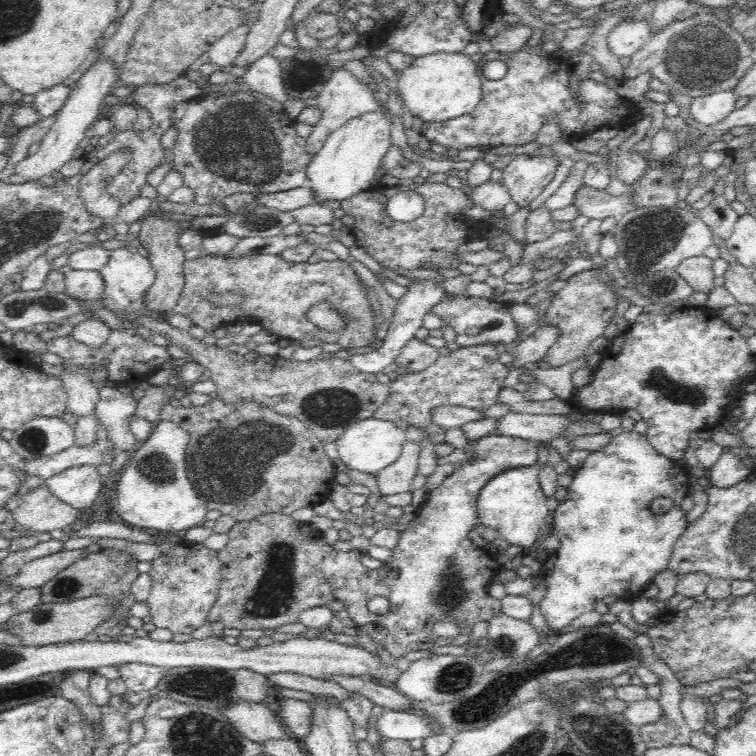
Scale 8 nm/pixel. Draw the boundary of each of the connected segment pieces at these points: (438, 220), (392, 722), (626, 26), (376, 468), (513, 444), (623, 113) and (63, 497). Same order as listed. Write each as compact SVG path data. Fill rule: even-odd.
M443 177L433 178L423 185L412 186L412 189L424 198L426 208L420 218L416 218L416 220L412 220L411 222L394 221L387 212L388 199L392 198L397 192L406 190L406 187L399 184L392 187L376 184L366 192L341 201L341 214L349 215L354 222L352 234L356 238L355 244L376 260L378 264L381 264L382 268L391 270L401 276L406 276L406 273L410 270L419 268L431 269L426 268L428 265L433 265L438 270L440 268L444 270L458 268L461 264L461 260L459 259L460 250L458 250L460 244L484 239L484 234L488 234L493 225L490 220L478 221L467 216L463 211L476 206L475 202L471 199L471 195L466 193L461 187L454 188L450 186L444 181Z
M384 709L377 716L376 728L379 736L386 740L411 741L430 736L430 725L426 719L414 714Z
M630 18L619 24L608 36L608 44L616 57L632 57L654 36L650 20Z
M371 417L348 426L342 438L338 438L336 445L340 459L346 467L377 477L382 470L397 462L406 442L405 431L400 430L396 424Z
M496 432L477 441L472 460L457 466L417 508L415 517L399 533L391 560L367 571L361 562L361 552L332 550L321 564L335 599L346 604L344 615L360 625L381 624L386 628L383 645L396 661L404 662L408 654L418 650L468 645L472 628L478 622L488 622L503 613L501 600L488 593L490 582L497 580L498 572L503 569L497 563L500 553L490 543L484 548L475 545L468 535L479 525L477 498L488 482L508 470L537 465L539 446ZM392 568L400 571L398 578L388 575ZM376 596L388 599L390 608L387 612L378 614L368 609L368 602ZM448 615L458 623L458 634L454 638L439 637L434 630L435 624Z
M538 40L538 42L535 45L528 45L524 44L520 50L514 50L514 52L510 52L508 54L502 54L497 53L494 51L490 51L486 54L484 54L484 58L480 60L480 62L476 63L476 67L478 70L478 75L480 75L481 79L481 99L480 102L476 105L476 108L467 115L461 116L460 118L453 118L452 120L447 120L444 122L427 122L422 125L421 134L424 138L427 138L432 142L434 148L437 148L442 151L448 151L452 153L457 153L461 150L470 150L470 148L476 148L476 146L490 146L490 147L496 147L497 145L502 146L524 146L525 144L530 144L532 142L535 142L536 137L538 136L538 133L540 132L540 129L550 120L554 120L556 125L560 128L560 131L563 132L563 134L566 134L566 136L570 139L576 138L576 137L584 137L586 135L590 135L595 130L598 130L599 128L605 127L613 127L613 128L624 128L626 126L634 125L634 123L640 119L641 111L639 107L636 105L636 103L633 103L629 101L628 99L618 95L617 91L614 90L614 88L611 88L610 86L606 85L606 82L600 83L598 81L594 81L591 77L586 78L585 80L582 80L580 82L580 85L576 90L574 88L571 88L571 73L572 73L572 64L570 63L570 60L564 59L562 57L556 57L554 54L548 54L544 52L542 49L542 46L545 42L542 40ZM491 61L502 61L506 63L506 66L508 67L508 72L502 80L488 80L488 78L485 78L483 76L482 67L487 63Z
M92 464L74 466L45 482L54 497L79 512L90 509L103 487L102 477Z

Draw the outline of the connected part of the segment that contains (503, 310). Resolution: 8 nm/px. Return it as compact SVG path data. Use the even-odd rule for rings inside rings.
M468 295L455 296L451 301L440 301L435 304L431 310L457 332L455 343L461 347L473 347L486 344L493 347L497 344L508 346L510 343L516 343L517 325L510 313L512 303L496 303L485 298L470 297ZM468 330L472 330L471 334Z

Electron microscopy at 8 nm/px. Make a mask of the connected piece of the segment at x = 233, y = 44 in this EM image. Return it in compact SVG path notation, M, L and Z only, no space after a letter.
M242 25L217 40L208 52L210 63L216 64L218 68L236 66L236 58L244 50L249 30L250 25Z

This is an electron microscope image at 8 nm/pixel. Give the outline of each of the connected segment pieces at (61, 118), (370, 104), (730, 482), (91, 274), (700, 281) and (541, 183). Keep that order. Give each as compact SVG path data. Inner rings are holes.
M98 60L90 70L83 74L78 82L71 84L69 97L64 106L55 115L56 120L52 128L40 140L38 150L12 168L12 174L22 176L29 181L39 181L42 176L50 176L52 172L59 170L66 162L72 160L74 150L78 148L79 142L85 137L88 128L94 126L100 114L100 106L104 104L104 98L118 85L117 71L111 62Z
M343 67L332 74L332 78L326 82L326 86L323 87L323 90L320 91L320 94L316 98L321 116L318 124L313 126L312 134L307 138L306 145L306 150L313 151L314 153L322 150L329 134L346 125L353 118L378 108L377 100L374 98L374 93L370 90L369 86L360 82L359 75L353 75Z
M728 448L722 452L720 459L710 468L711 487L727 488L743 482L749 476L749 468L743 459Z
M74 270L65 274L65 293L77 301L99 300L104 292L101 272Z
M704 256L689 258L681 262L675 271L688 282L694 291L709 295L716 288L712 261Z
M517 155L503 168L503 185L519 207L528 207L550 184L558 165L549 155Z

